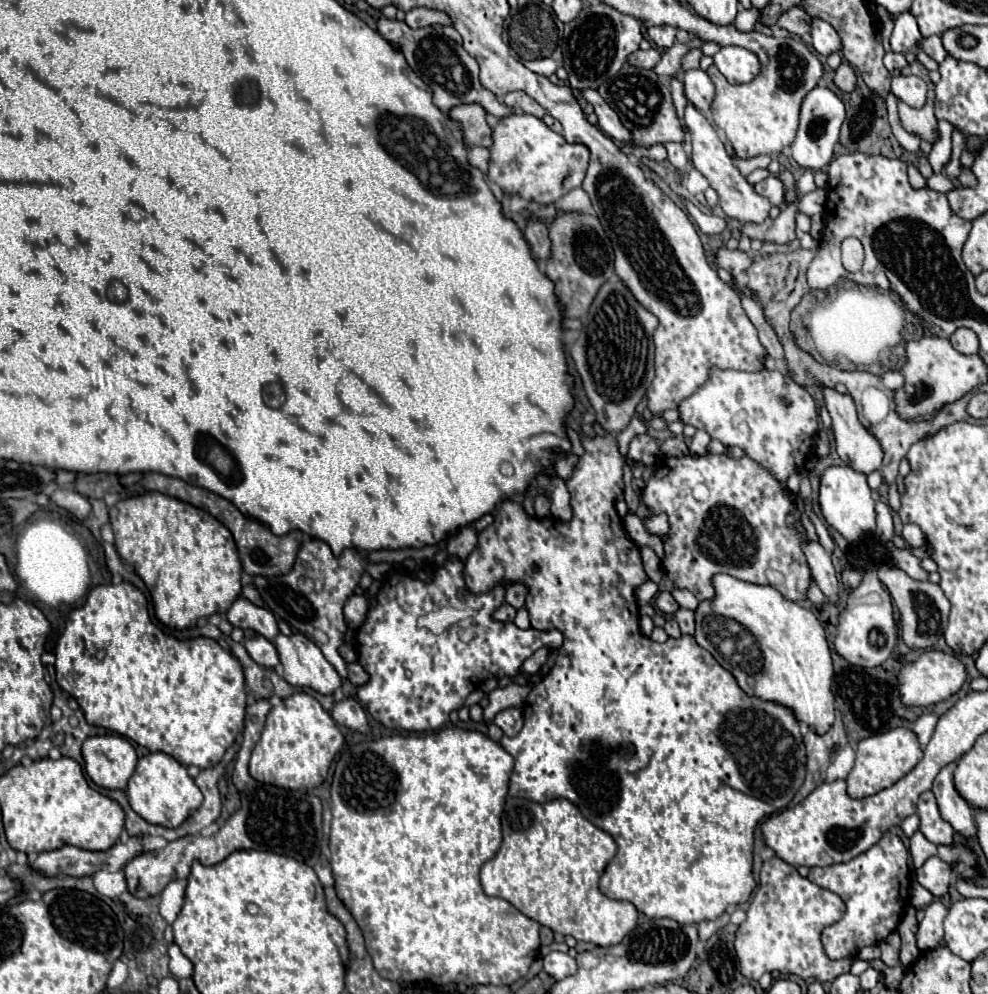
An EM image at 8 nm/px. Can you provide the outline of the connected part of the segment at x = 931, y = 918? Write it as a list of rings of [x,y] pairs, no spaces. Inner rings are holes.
[[[934,901],[926,907],[926,915],[916,931],[916,941],[918,941],[920,951],[934,949],[936,945],[942,943],[942,937],[944,937],[942,923],[944,923],[946,913],[948,913],[948,909],[942,901]]]

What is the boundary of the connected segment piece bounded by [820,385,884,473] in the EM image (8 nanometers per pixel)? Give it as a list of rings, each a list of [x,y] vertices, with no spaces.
[[[820,387],[822,395],[824,395],[824,405],[832,417],[832,433],[836,439],[836,451],[840,455],[840,459],[850,465],[856,471],[862,473],[872,473],[874,469],[880,469],[882,465],[882,457],[884,457],[884,449],[880,445],[880,441],[860,423],[858,413],[856,413],[856,403],[848,393],[838,393],[836,389],[830,387]]]

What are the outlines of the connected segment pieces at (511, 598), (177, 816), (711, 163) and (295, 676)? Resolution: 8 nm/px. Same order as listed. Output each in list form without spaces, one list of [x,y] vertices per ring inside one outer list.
[[[508,585],[506,587],[506,603],[512,605],[514,609],[524,607],[524,597],[526,597],[526,587],[524,585]]]
[[[150,753],[138,761],[136,771],[128,781],[126,795],[128,795],[130,807],[144,821],[152,825],[162,825],[168,829],[180,827],[186,821],[186,817],[202,805],[202,793],[188,777],[186,767],[166,753]]]
[[[686,105],[686,113],[684,113],[684,123],[690,131],[692,137],[692,163],[694,167],[710,181],[710,187],[718,193],[720,197],[720,207],[722,211],[732,217],[738,219],[742,223],[762,223],[768,217],[770,211],[770,201],[762,195],[758,195],[754,191],[754,187],[746,181],[746,177],[738,171],[738,167],[734,165],[732,157],[726,153],[714,125],[694,107],[694,105]]]
[[[302,633],[292,637],[278,635],[274,645],[284,667],[284,679],[290,685],[310,687],[322,695],[332,695],[342,685],[336,669]]]

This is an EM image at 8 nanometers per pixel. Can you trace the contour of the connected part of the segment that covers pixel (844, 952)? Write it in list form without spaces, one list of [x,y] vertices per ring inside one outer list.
[[[888,831],[876,845],[852,861],[830,867],[812,867],[808,879],[818,887],[836,893],[846,903],[844,917],[822,931],[822,945],[826,955],[830,959],[856,957],[862,947],[884,941],[890,933],[896,931],[900,923],[904,903],[908,903],[910,895],[908,851],[900,837]]]

